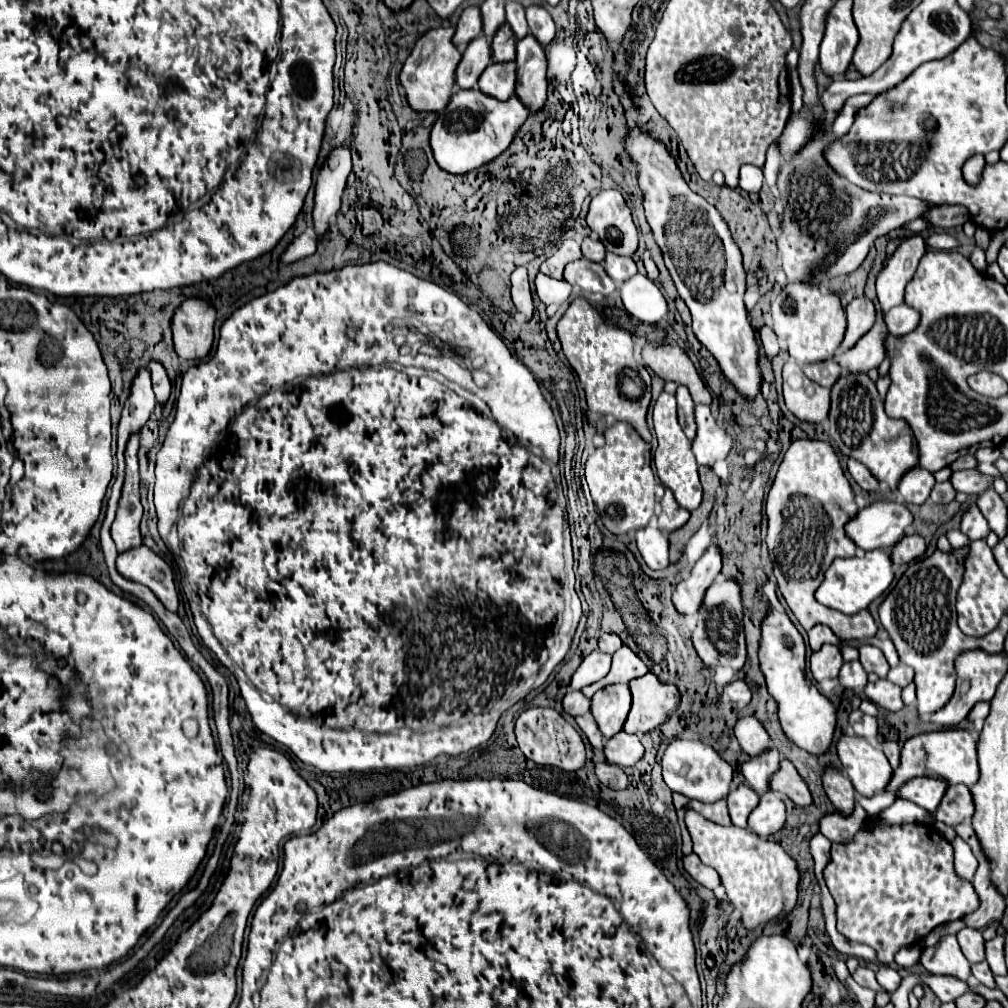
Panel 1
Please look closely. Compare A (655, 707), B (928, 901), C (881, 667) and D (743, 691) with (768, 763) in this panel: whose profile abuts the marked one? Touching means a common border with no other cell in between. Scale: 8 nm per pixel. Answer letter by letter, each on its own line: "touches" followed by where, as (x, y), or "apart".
A: apart
B: apart
C: apart
D: apart

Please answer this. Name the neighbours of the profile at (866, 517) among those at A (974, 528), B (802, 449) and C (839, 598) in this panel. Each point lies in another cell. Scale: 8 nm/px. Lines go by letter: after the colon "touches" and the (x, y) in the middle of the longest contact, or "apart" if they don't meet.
A: apart
B: touches (849, 535)
C: touches (875, 548)

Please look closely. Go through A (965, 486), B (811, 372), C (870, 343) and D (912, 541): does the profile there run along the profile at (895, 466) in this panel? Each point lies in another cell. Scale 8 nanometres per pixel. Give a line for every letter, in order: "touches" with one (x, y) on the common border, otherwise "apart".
A: apart
B: touches (837, 379)
C: touches (856, 372)
D: apart

